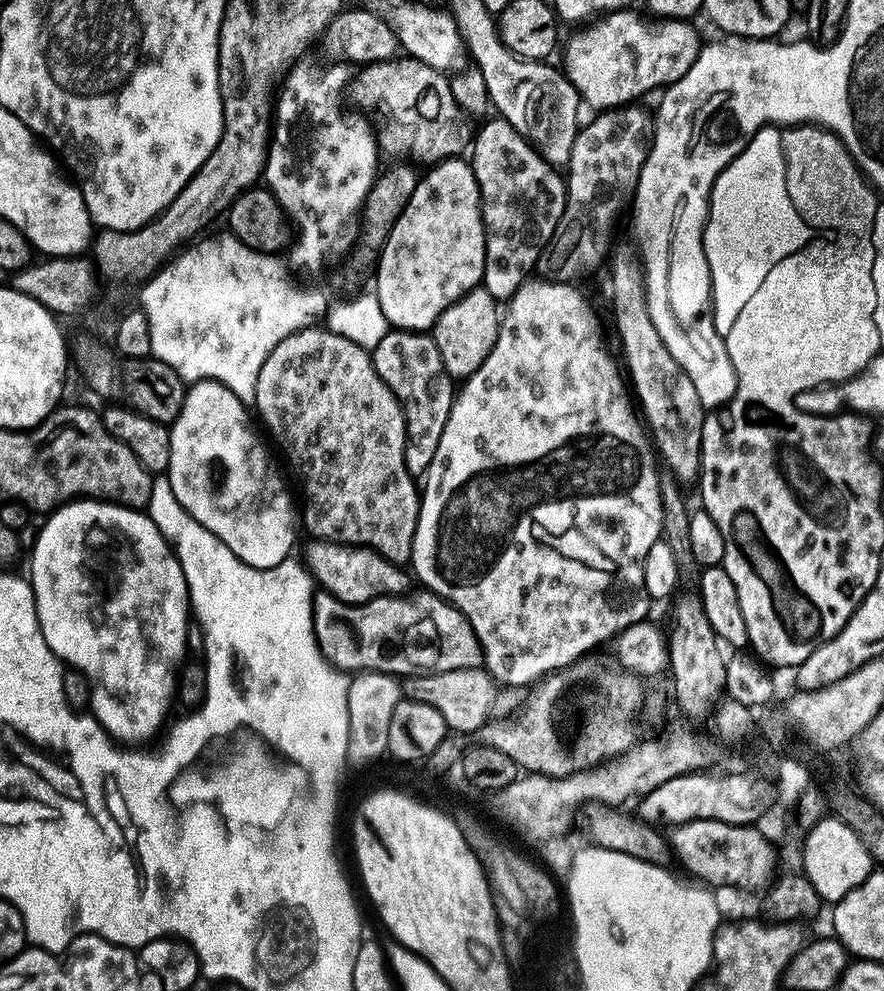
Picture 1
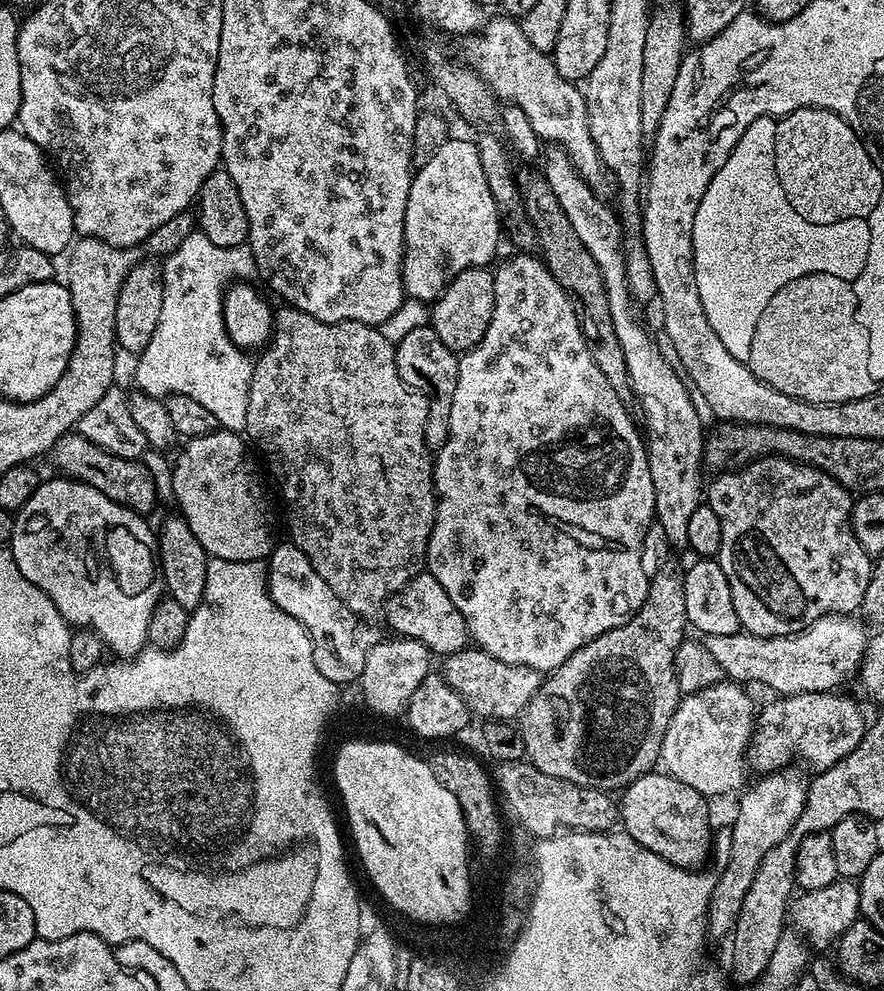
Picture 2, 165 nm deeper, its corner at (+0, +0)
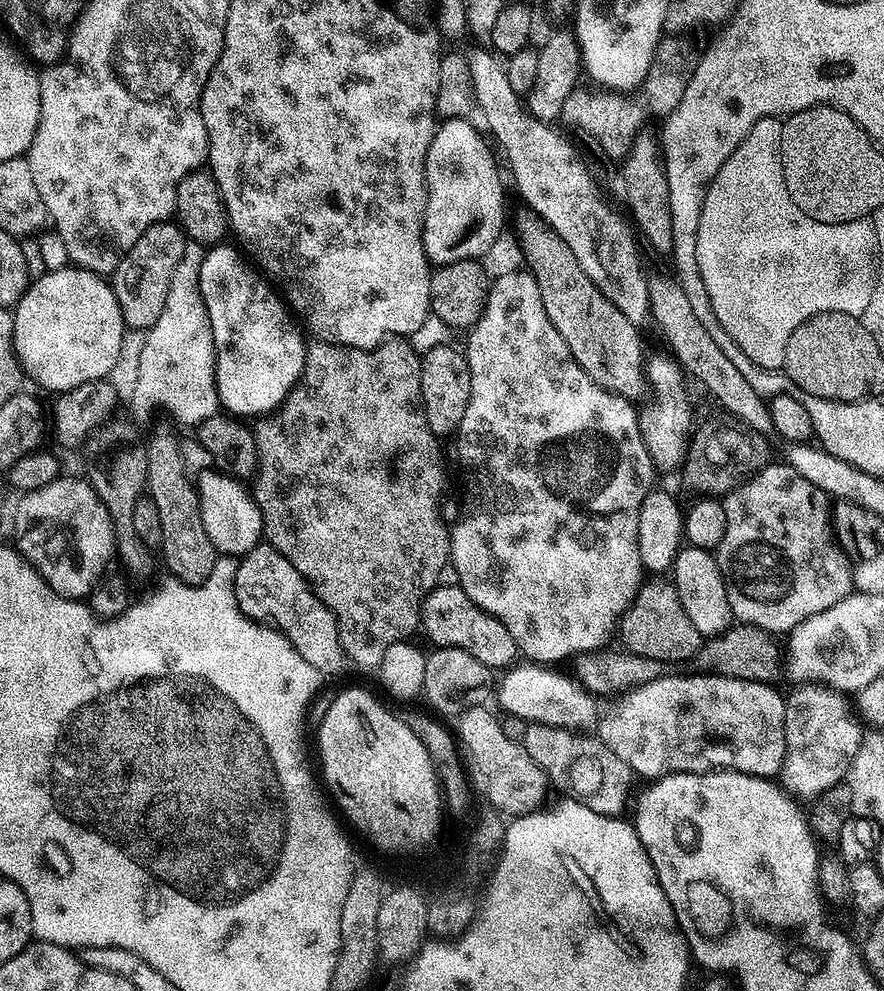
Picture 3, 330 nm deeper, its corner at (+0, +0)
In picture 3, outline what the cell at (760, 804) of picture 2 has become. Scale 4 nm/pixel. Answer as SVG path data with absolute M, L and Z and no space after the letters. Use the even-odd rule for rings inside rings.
M801 685L792 691L785 699L786 752L778 780L788 796L811 802L847 777L850 762L858 754L862 726L857 719L851 720L854 712L844 701L845 693L823 685Z

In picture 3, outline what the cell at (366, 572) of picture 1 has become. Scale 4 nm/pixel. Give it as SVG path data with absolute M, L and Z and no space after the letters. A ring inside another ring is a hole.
M455 583L446 584L433 588L420 607L420 628L428 635L429 645L461 648L466 650L466 654L474 654L474 658L478 658L478 662L482 662L487 668L507 669L518 656L514 638L510 638L510 630L506 630L506 626L502 626L498 618L486 614L486 610L470 602L470 598Z

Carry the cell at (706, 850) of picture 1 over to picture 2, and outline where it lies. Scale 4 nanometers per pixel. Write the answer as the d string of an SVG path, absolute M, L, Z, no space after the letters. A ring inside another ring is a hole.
M651 770L624 788L620 796L618 818L628 836L671 865L688 871L704 866L712 844L712 830L709 803L698 790L668 773Z

